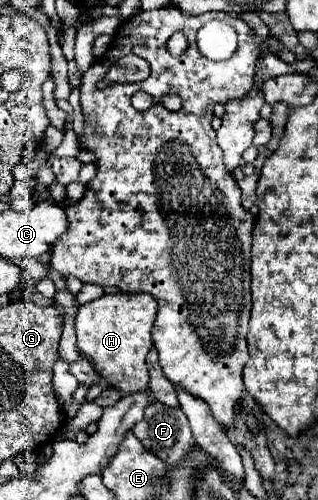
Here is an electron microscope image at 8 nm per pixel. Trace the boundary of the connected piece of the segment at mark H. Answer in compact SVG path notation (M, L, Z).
M115 293L103 295L79 307L77 313L77 349L91 357L97 373L109 381L111 387L125 395L143 391L149 385L149 371L145 357L153 347L151 329L157 317L157 301L147 293Z

